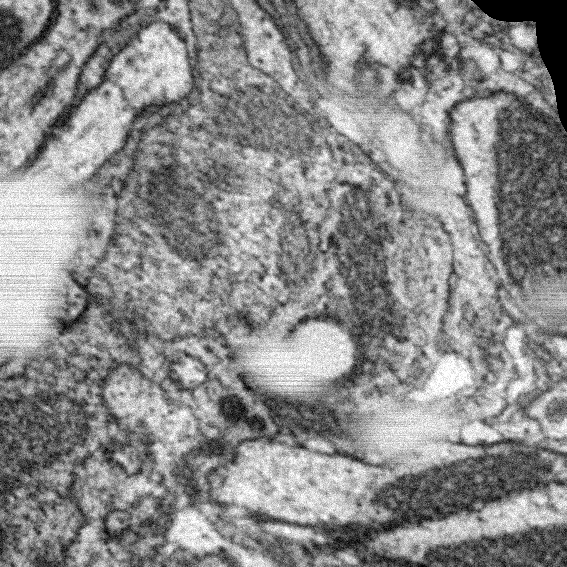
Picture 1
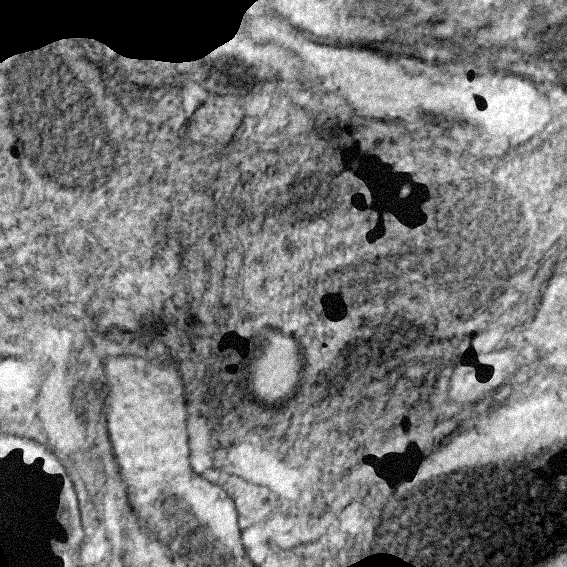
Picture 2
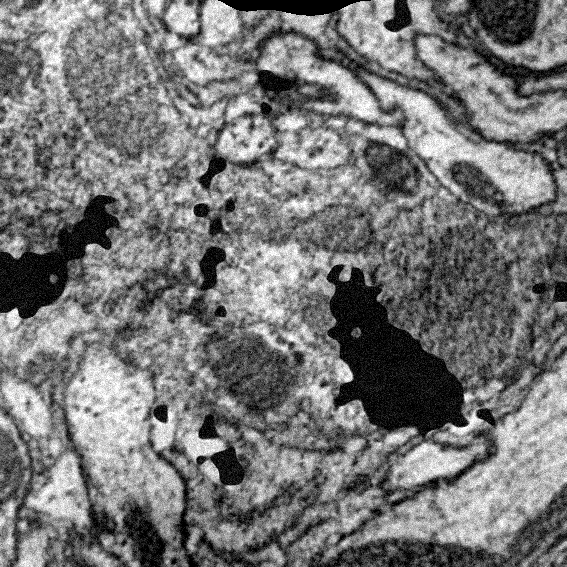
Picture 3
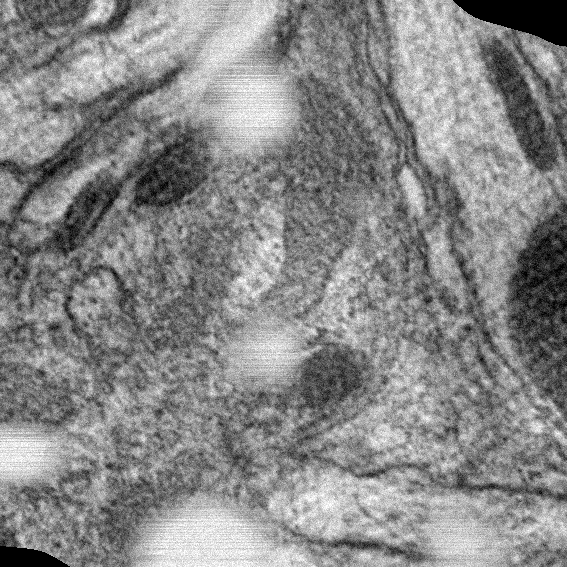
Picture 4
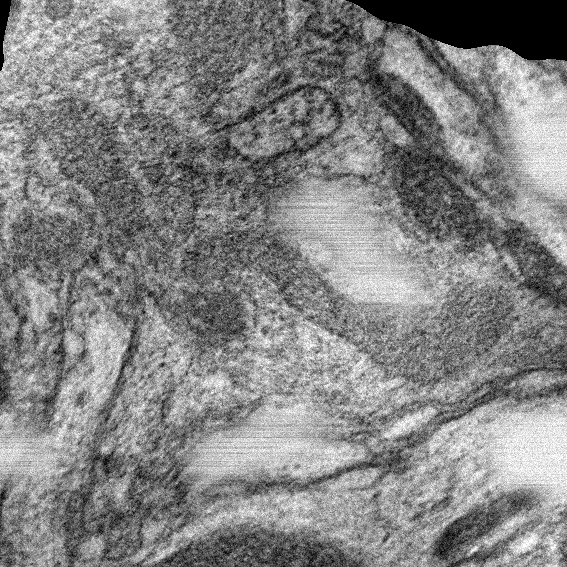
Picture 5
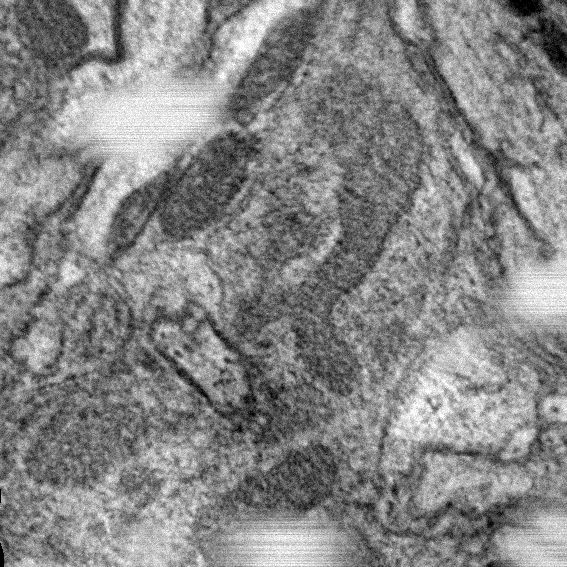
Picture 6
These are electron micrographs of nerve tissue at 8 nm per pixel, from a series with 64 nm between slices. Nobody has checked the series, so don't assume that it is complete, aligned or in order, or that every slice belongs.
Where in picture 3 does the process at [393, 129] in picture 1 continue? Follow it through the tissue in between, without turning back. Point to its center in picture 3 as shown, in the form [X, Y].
[427, 462]

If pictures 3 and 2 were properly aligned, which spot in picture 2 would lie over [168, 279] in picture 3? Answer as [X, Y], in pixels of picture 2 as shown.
[177, 304]

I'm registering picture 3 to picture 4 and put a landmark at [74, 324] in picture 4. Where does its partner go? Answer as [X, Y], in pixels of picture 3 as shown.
[211, 137]

